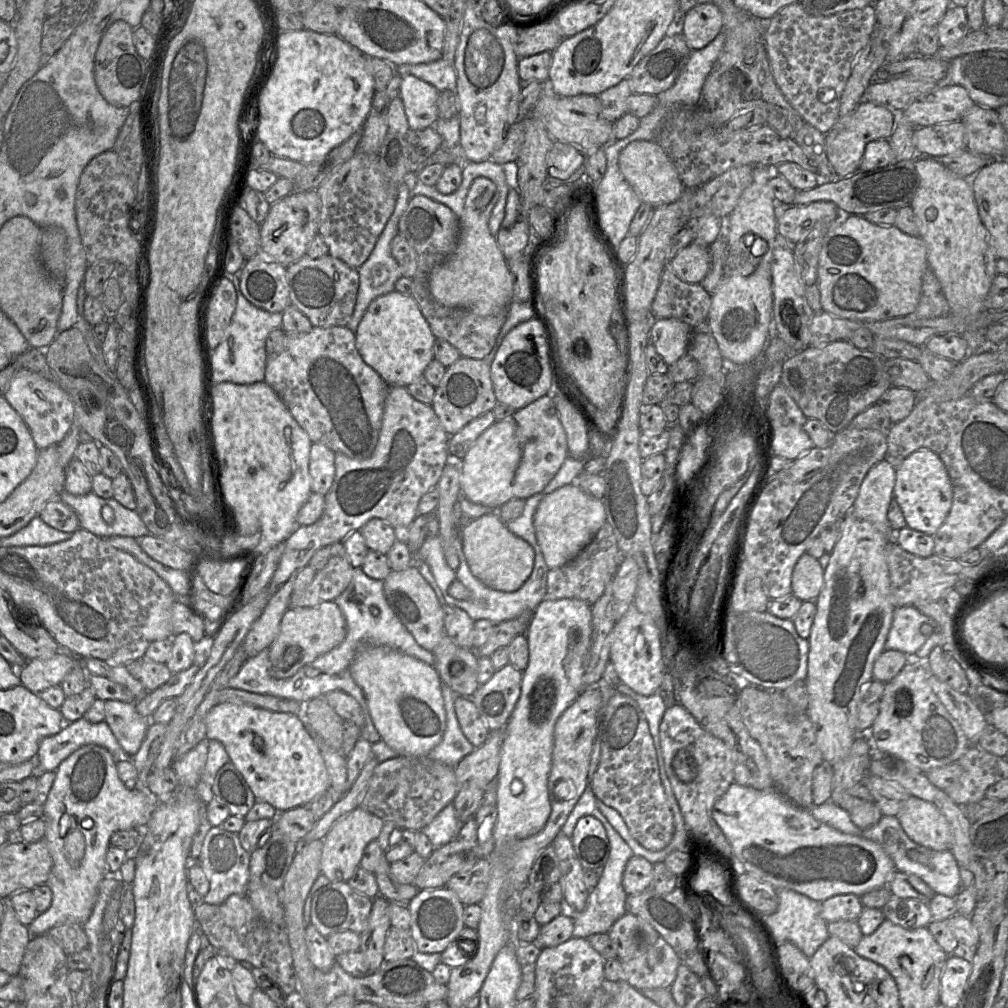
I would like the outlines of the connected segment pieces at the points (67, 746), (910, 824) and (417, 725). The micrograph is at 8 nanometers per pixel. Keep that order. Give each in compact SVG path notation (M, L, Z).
M84 717L64 724L59 733L40 742L37 757L38 773L55 771L66 758L80 747L95 744L107 749L116 759L129 758L105 721L91 723Z
M910 795L896 817L908 837L917 844L936 851L951 850L949 823L932 803Z
M365 647L351 663L350 674L364 693L380 737L399 755L427 756L441 742L446 728L446 712L442 682L434 666L387 647Z

